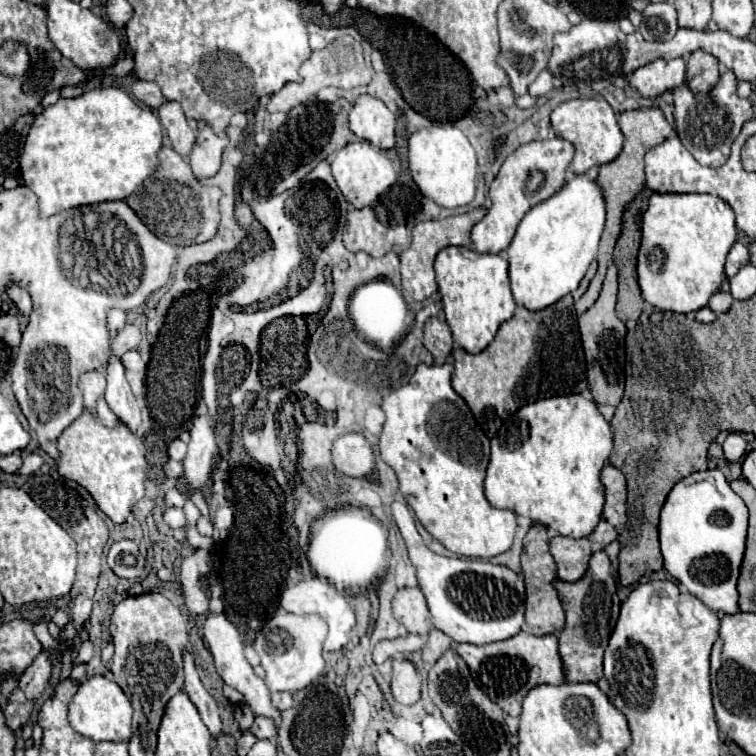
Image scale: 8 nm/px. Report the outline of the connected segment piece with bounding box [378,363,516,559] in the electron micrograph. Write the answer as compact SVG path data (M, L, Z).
M420 363L408 385L384 397L386 421L378 447L380 457L394 469L400 491L424 529L458 555L488 559L510 549L516 533L516 513L492 507L484 495L490 441L476 425L466 401L452 389L452 369L452 363Z

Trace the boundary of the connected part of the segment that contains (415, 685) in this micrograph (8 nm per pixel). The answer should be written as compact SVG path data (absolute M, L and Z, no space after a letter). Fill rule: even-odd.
M406 659L392 661L392 695L402 705L412 705L420 699L420 675Z

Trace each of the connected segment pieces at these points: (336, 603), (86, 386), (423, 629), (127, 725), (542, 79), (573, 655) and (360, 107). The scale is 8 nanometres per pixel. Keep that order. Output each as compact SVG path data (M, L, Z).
M312 577L308 581L300 581L292 587L288 587L284 593L282 593L282 599L280 599L280 605L290 611L290 613L296 613L296 615L304 615L304 613L318 613L320 617L326 619L330 631L328 631L328 637L326 637L326 643L324 643L324 649L326 651L340 651L348 641L350 641L350 631L354 629L356 625L356 619L354 619L354 609L352 605L348 603L348 599L330 583L318 579L318 577Z
M86 371L84 375L80 375L78 387L84 395L84 407L90 409L92 413L96 413L96 399L104 395L106 389L106 377L98 371Z
M418 587L398 589L398 593L392 599L392 613L406 627L408 633L426 637L432 629L428 605Z
M96 675L80 683L78 693L68 705L68 721L74 731L92 741L130 741L132 737L132 703L130 697L118 687L118 683Z
M542 71L538 77L536 77L536 81L528 87L528 93L532 95L532 97L542 97L542 95L546 95L550 89L552 89L552 75L548 73L548 71Z
M598 551L590 559L590 567L586 575L576 583L564 583L554 579L562 607L566 611L566 625L558 637L558 653L564 667L564 677L568 683L596 683L604 693L608 693L608 683L602 673L602 655L610 639L610 607L612 595L616 593L616 581L610 573L610 559L604 551Z
M360 95L350 111L350 131L380 149L394 147L396 115L376 97Z

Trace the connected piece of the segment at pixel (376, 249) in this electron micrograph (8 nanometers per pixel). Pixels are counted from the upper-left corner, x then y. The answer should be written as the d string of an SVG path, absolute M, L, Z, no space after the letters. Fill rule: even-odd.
M370 207L348 211L344 245L354 253L366 251L372 257L382 257L388 253L386 227L376 219L376 213Z

